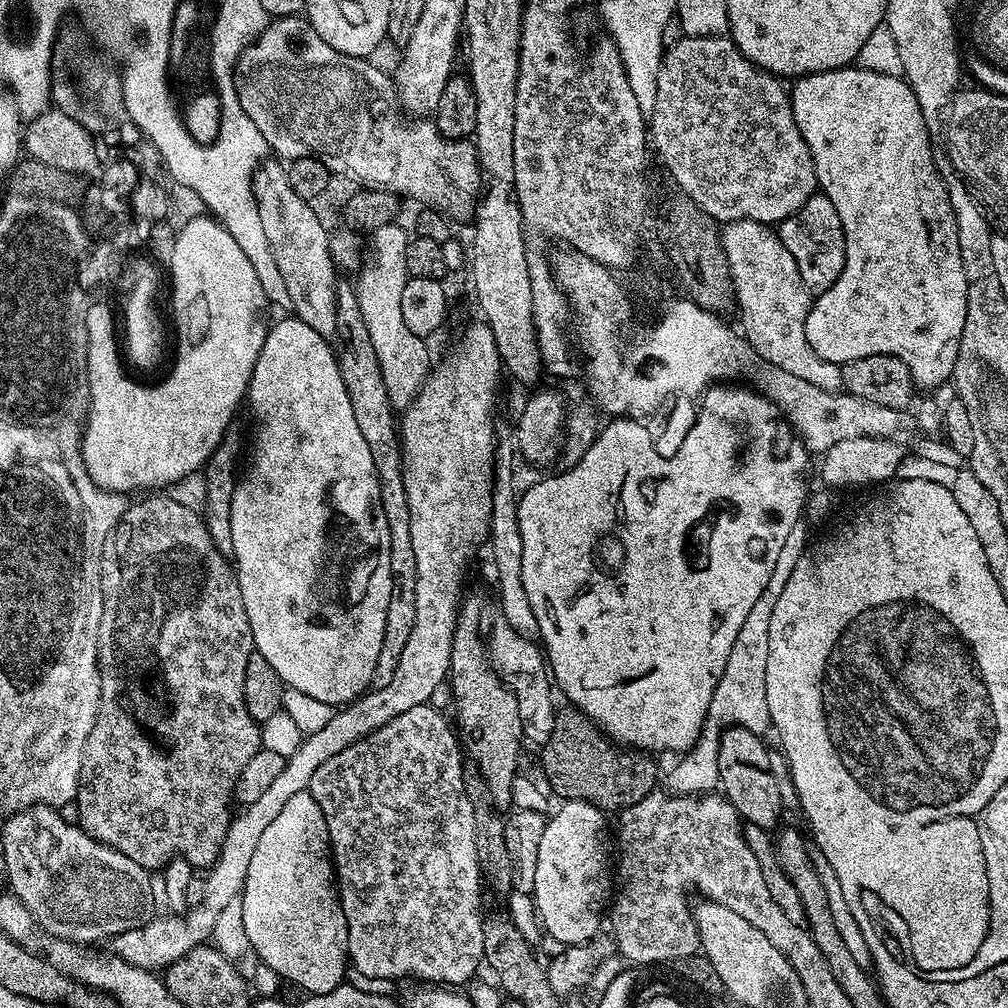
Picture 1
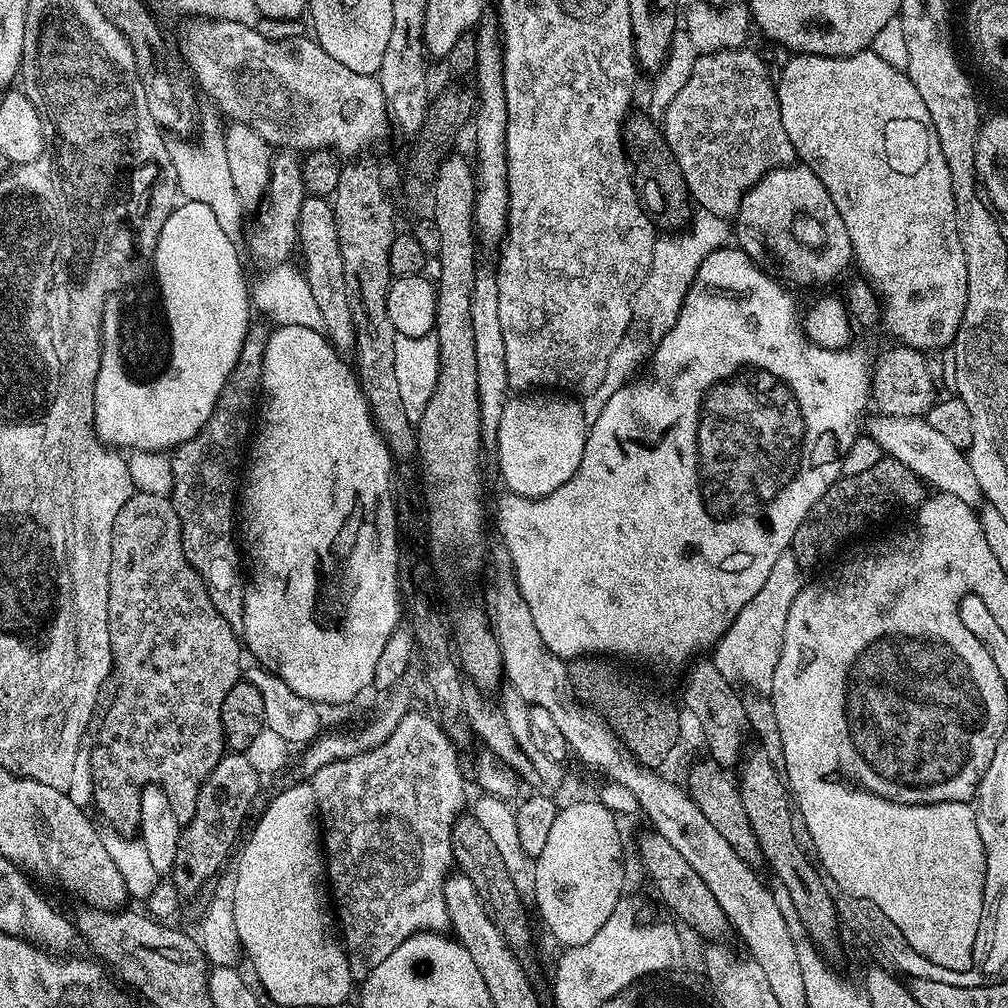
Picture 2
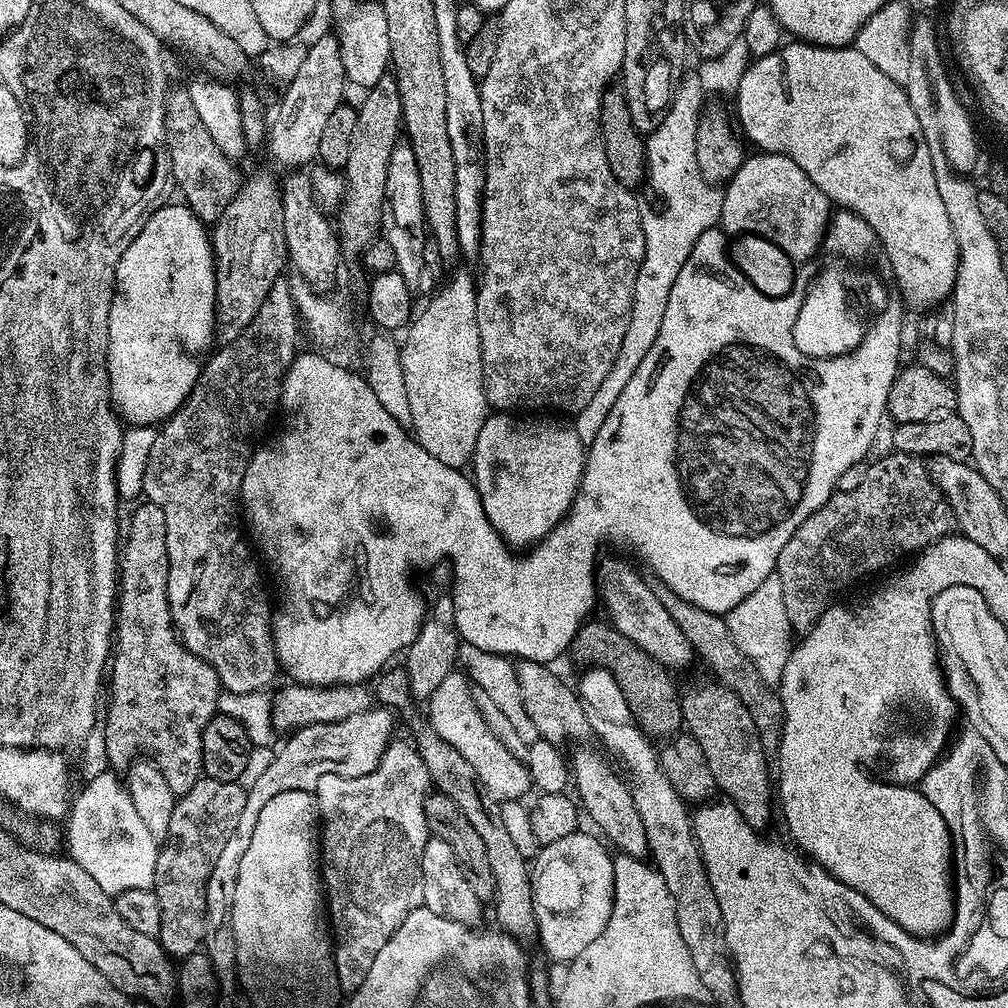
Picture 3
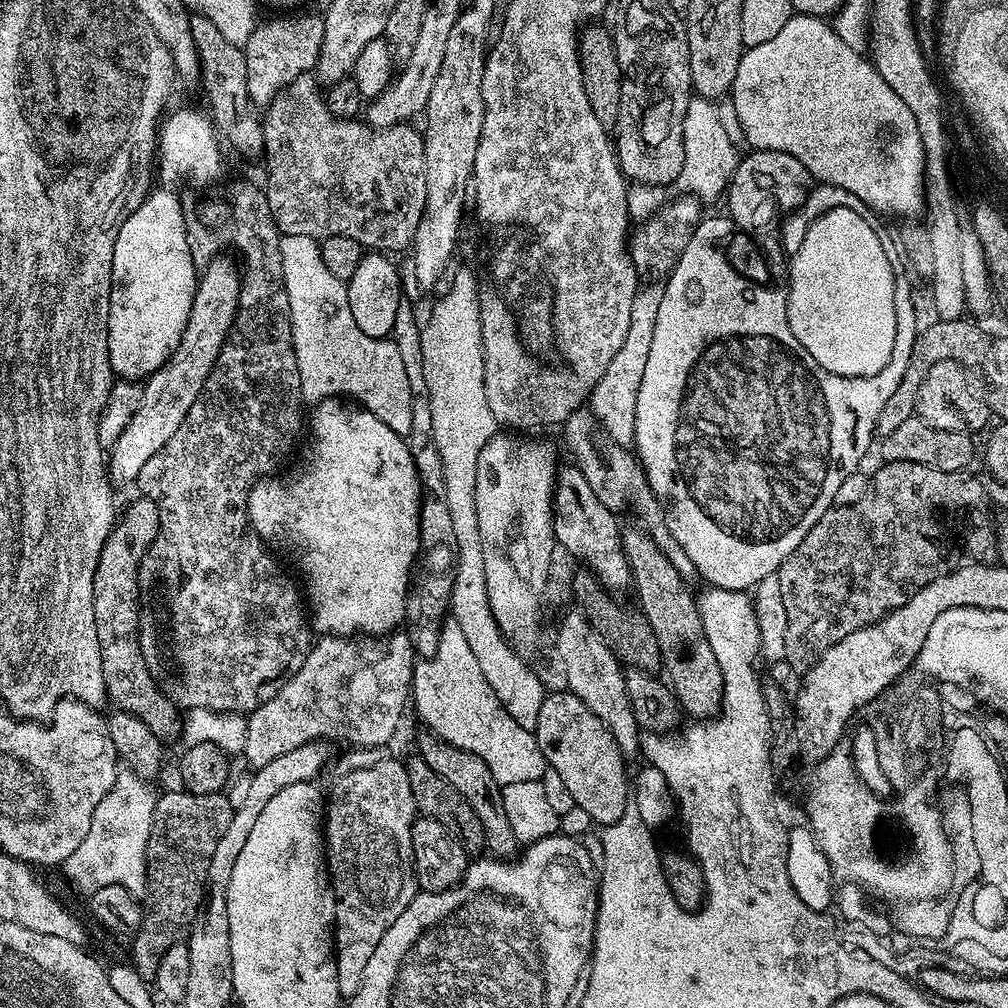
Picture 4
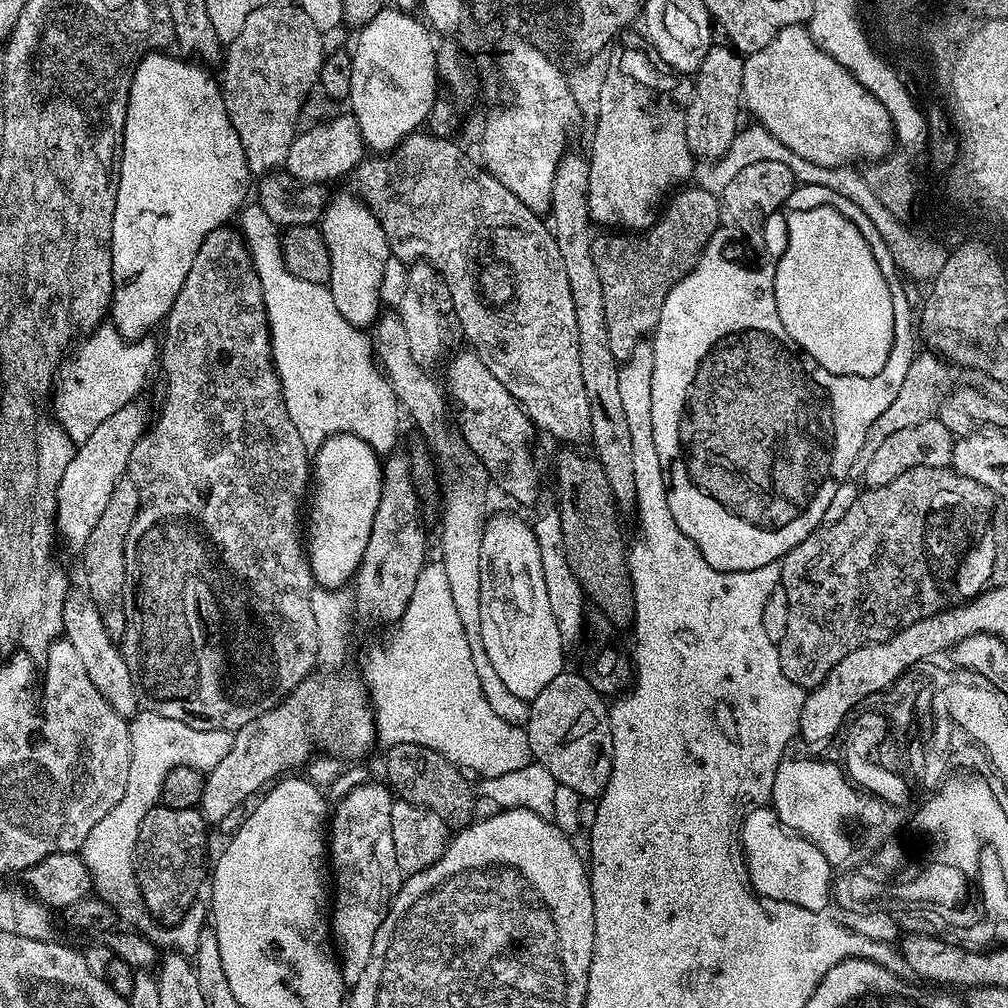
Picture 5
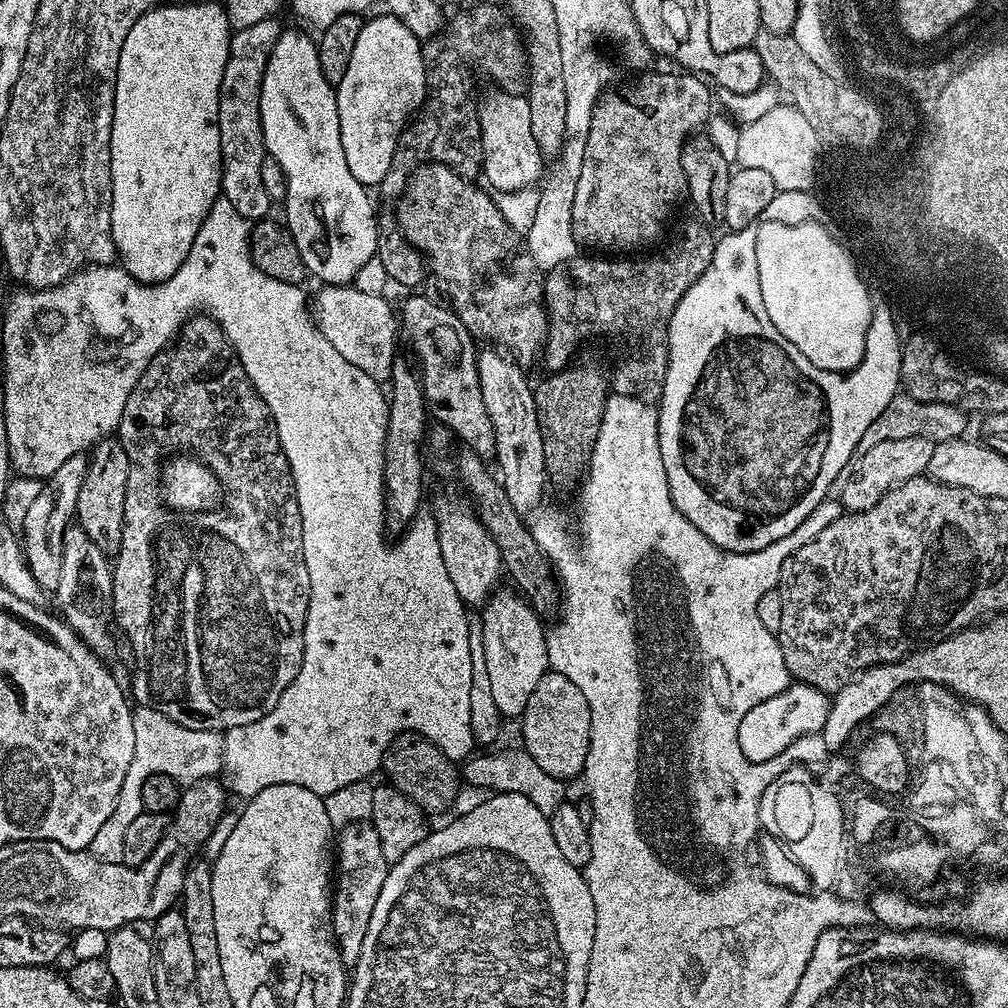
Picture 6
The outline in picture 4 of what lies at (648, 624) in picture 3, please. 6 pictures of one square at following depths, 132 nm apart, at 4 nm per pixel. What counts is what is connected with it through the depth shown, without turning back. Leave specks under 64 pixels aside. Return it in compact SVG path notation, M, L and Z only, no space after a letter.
M575 463L561 467L556 474L556 490L552 493L552 529L557 545L572 556L584 560L583 567L592 572L602 587L620 594L633 583L630 562L623 552L623 531L618 516L606 509L590 490L590 485Z

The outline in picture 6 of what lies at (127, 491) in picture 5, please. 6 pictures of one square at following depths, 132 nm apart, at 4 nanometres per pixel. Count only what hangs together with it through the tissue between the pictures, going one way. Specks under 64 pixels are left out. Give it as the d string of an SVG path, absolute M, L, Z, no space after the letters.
M105 438L95 445L90 452L90 463L82 486L78 490L78 502L76 503L76 516L78 525L89 536L91 542L98 546L104 555L112 558L115 557L116 551L121 551L125 543L122 538L122 526L124 525L124 507L126 506L126 478L130 470L130 458L126 458L126 450L122 450L119 439Z

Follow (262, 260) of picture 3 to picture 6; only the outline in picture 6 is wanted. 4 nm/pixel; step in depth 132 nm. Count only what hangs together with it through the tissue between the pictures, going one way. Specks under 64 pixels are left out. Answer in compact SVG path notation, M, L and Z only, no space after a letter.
M84 454L66 458L66 462L62 462L62 466L58 466L58 470L41 483L38 498L34 498L30 510L26 510L26 522L22 529L24 557L30 574L34 574L34 582L38 582L38 586L48 594L55 593L58 578L62 578L63 536L76 516L78 490L89 463L89 457Z

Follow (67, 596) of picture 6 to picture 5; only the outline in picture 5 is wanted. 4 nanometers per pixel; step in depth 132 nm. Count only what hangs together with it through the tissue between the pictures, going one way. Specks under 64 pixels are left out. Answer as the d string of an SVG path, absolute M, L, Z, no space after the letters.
M70 594L66 598L66 606L62 610L62 622L64 623L63 639L74 646L74 651L82 658L86 665L86 674L90 674L90 682L98 686L98 690L110 706L119 716L131 718L136 715L140 708L140 699L134 690L134 682L130 678L130 666L126 666L124 656L120 653L120 645L108 633L104 625L104 616L95 599L87 594Z

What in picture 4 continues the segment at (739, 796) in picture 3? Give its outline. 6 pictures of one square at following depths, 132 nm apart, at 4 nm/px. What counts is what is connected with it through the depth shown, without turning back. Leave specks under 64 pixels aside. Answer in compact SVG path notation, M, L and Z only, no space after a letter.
M632 526L623 531L623 552L630 562L632 588L638 596L637 605L650 622L658 641L663 671L681 709L693 719L711 719L719 713L723 700L723 674L716 654L705 634L700 608L689 585L678 576L672 563L655 540L644 530Z

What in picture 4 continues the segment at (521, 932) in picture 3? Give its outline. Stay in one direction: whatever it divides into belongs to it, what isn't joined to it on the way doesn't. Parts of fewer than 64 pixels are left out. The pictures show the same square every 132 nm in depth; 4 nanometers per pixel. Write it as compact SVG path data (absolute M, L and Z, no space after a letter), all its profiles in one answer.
M422 732L422 735L419 736L416 750L428 766L433 767L446 782L454 786L466 798L470 806L474 807L474 812L478 814L478 820L484 830L485 847L489 853L498 858L511 857L517 851L518 841L510 828L509 819L506 818L505 807L502 806L501 787L493 778L486 762L483 762L482 758L478 758L477 755L439 741L429 732Z

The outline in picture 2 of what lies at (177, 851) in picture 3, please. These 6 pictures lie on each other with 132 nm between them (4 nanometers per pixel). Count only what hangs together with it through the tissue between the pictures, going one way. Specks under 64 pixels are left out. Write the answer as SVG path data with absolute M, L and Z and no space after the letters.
M244 754L221 756L218 766L208 775L198 794L195 816L181 829L175 855L172 882L183 895L198 891L223 864L238 838L244 816L260 792L260 781L262 776Z

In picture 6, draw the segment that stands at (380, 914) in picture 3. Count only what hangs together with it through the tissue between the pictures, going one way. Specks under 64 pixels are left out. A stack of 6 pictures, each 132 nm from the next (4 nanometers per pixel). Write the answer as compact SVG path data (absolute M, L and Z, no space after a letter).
M371 823L349 824L339 833L338 847L334 852L332 929L336 935L336 944L340 947L340 957L345 969L355 969L358 958L362 954L362 942L366 938L366 926L370 926L370 914L374 914L374 902L378 902L378 894L382 894L382 882L386 882L389 867L390 862L386 858L386 854L382 854L382 842L378 842L378 834L372 828Z

